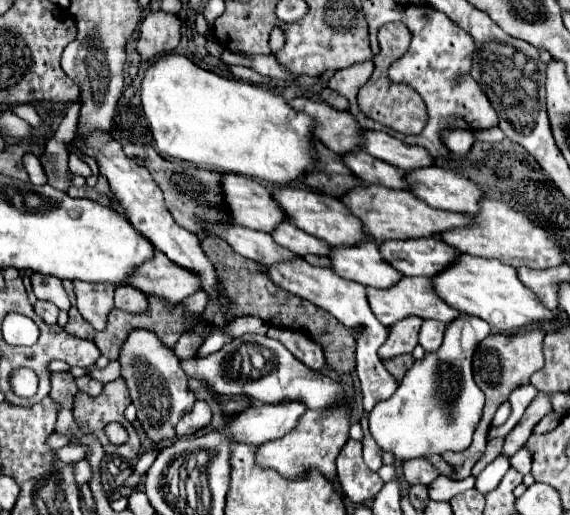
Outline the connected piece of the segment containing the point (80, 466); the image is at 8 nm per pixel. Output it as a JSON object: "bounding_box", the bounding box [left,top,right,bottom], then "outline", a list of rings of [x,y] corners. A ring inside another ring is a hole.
{"bounding_box":[74,459,92,485],"outline":[[[85,459],[74,464],[74,475],[75,480],[79,485],[89,483],[92,477],[92,470]]]}

